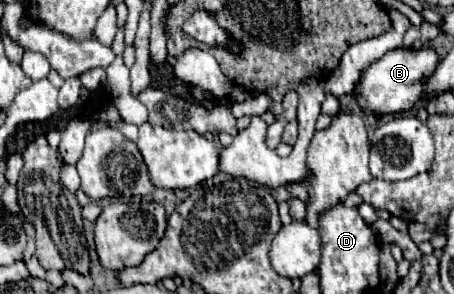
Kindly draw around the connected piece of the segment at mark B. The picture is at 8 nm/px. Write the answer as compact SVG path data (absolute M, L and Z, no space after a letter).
M396 48L392 52L386 52L380 60L370 64L362 72L354 90L354 98L358 106L368 114L370 112L398 114L398 112L410 110L420 100L424 84L428 76L434 72L436 64L438 64L438 54L432 48L422 48L422 50Z

